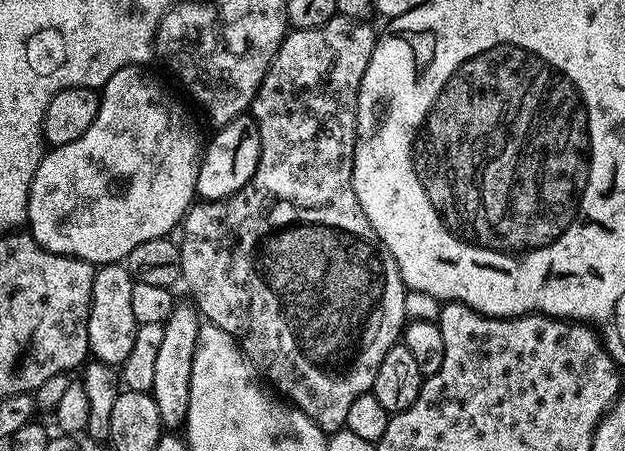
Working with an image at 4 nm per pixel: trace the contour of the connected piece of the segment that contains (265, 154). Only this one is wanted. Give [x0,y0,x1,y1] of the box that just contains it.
[180,16,407,435]

